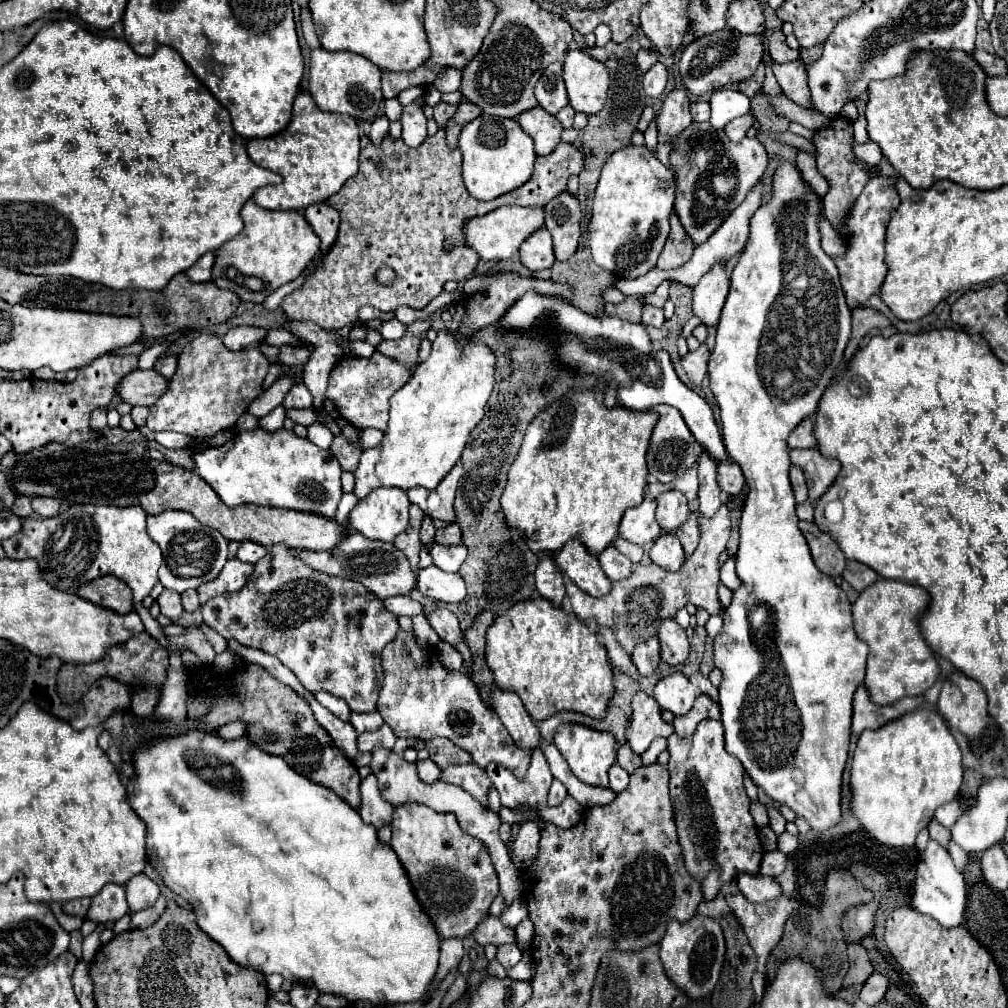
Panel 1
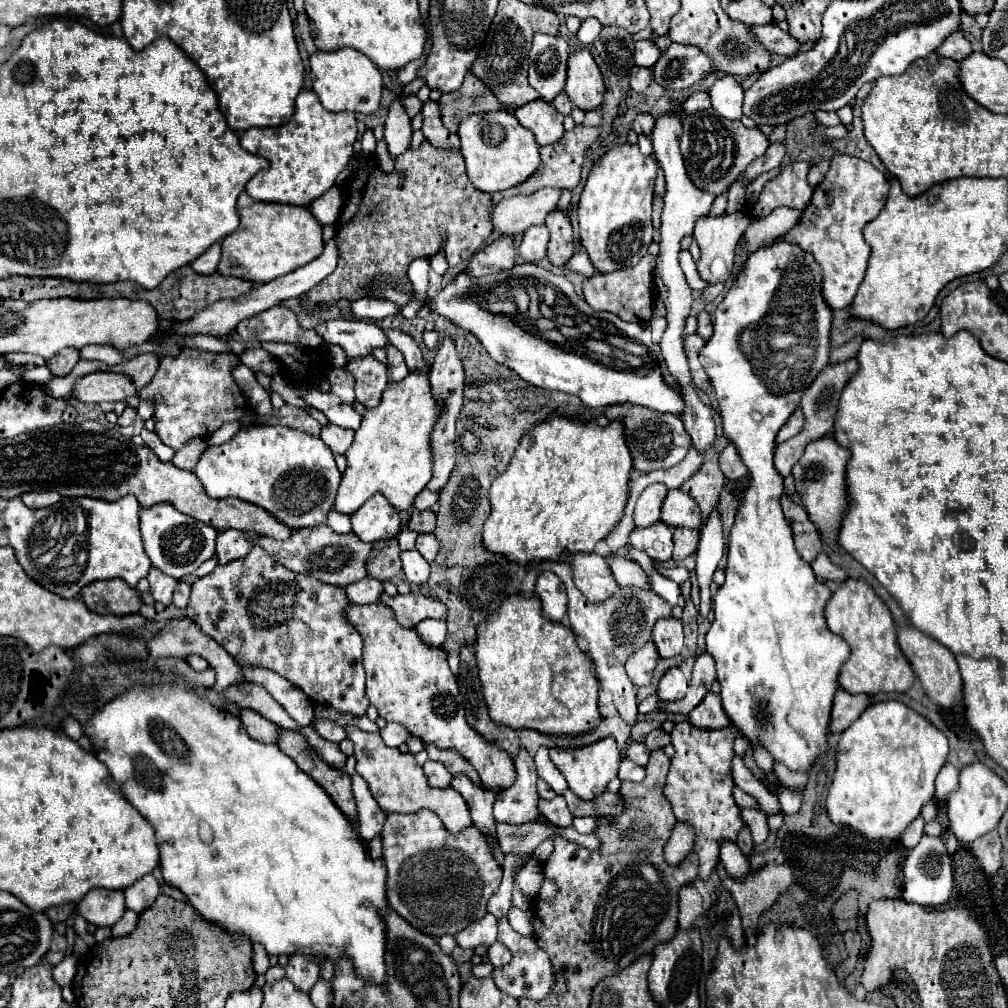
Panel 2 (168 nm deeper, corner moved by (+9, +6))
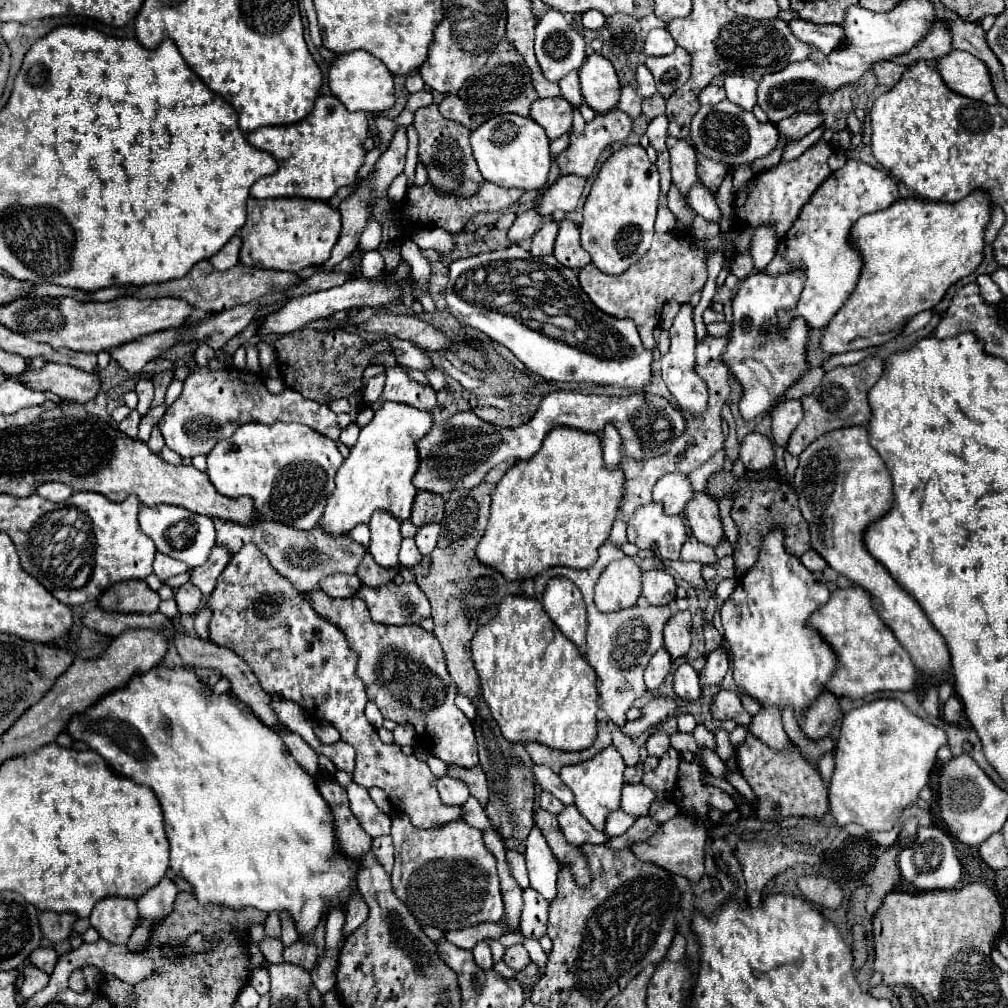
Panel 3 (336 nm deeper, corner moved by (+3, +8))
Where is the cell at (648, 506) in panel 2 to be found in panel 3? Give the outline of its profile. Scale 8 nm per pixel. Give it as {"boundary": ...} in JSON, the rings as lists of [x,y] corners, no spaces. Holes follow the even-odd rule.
{"boundary":[[[666,474],[654,486],[654,502],[662,502],[666,514],[684,514],[692,496],[694,488],[684,474]]]}

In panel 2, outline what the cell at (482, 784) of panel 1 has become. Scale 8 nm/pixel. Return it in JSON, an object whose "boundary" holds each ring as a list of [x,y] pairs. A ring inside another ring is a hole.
{"boundary":[[[454,776],[454,778],[452,778],[452,786],[454,786],[454,788],[462,794],[462,798],[466,800],[474,824],[476,824],[480,830],[488,830],[488,834],[492,834],[492,836],[496,838],[496,834],[494,834],[494,824],[496,824],[496,820],[494,820],[494,816],[492,816],[492,804],[494,804],[494,798],[496,798],[496,790],[488,790],[488,788],[484,788],[484,786],[472,784],[472,782],[468,780],[468,776]]]}

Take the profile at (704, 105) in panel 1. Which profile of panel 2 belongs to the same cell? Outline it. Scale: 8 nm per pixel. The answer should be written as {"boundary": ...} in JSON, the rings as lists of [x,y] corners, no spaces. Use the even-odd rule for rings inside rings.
{"boundary":[[[694,92],[682,104],[684,114],[692,114],[696,110],[708,110],[708,108],[710,108],[710,96],[708,96],[708,92]]]}

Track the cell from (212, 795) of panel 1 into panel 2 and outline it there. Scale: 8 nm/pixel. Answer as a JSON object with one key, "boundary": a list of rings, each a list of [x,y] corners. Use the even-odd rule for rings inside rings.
{"boundary":[[[184,682],[170,686],[134,688],[130,692],[124,692],[122,696],[116,696],[114,700],[104,704],[102,710],[94,712],[90,724],[84,728],[84,734],[92,740],[96,756],[108,766],[112,778],[120,786],[126,800],[130,800],[130,804],[152,826],[156,844],[160,848],[160,870],[164,882],[172,888],[178,888],[206,922],[224,928],[224,932],[228,932],[230,936],[242,934],[252,944],[262,944],[268,956],[292,956],[292,954],[302,954],[306,958],[320,956],[324,960],[330,960],[332,964],[338,964],[342,958],[348,958],[354,964],[356,976],[360,976],[362,980],[372,984],[380,984],[386,980],[386,964],[384,964],[386,924],[382,912],[386,912],[388,902],[384,902],[384,880],[386,880],[384,858],[374,860],[370,856],[368,844],[366,840],[360,840],[356,826],[340,812],[340,808],[334,806],[334,800],[306,772],[300,772],[300,768],[296,768],[292,758],[280,752],[276,744],[262,744],[252,740],[246,734],[246,730],[240,728],[238,716],[232,716],[226,710],[218,710],[206,698],[200,698],[194,692],[190,692]],[[202,826],[208,826],[212,832],[212,838],[208,842],[202,840],[200,836]]]}

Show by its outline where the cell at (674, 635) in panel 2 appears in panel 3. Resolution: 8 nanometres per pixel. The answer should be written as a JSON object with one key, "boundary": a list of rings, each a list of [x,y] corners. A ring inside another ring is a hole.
{"boundary":[[[676,612],[664,626],[664,648],[672,658],[686,656],[690,648],[692,618],[690,612]]]}

